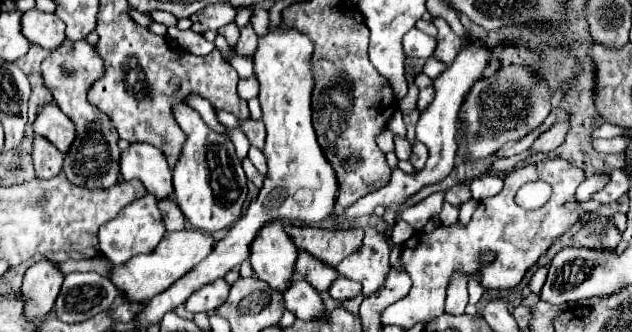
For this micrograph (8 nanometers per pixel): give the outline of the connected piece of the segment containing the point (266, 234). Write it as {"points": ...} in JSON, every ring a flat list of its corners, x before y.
{"points":[[282,221,266,223,250,243,250,263,254,275,270,287,282,291,290,283,298,249,284,231]]}

